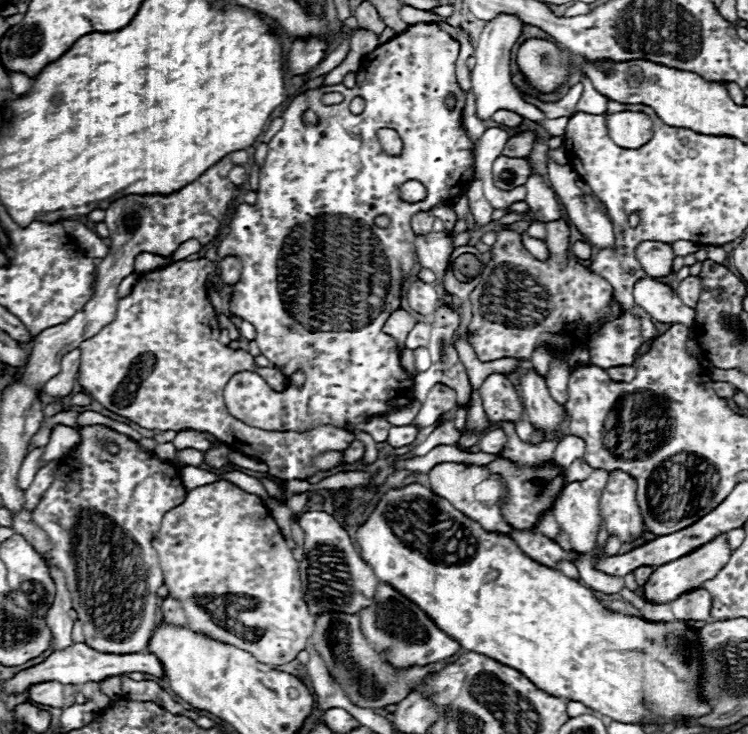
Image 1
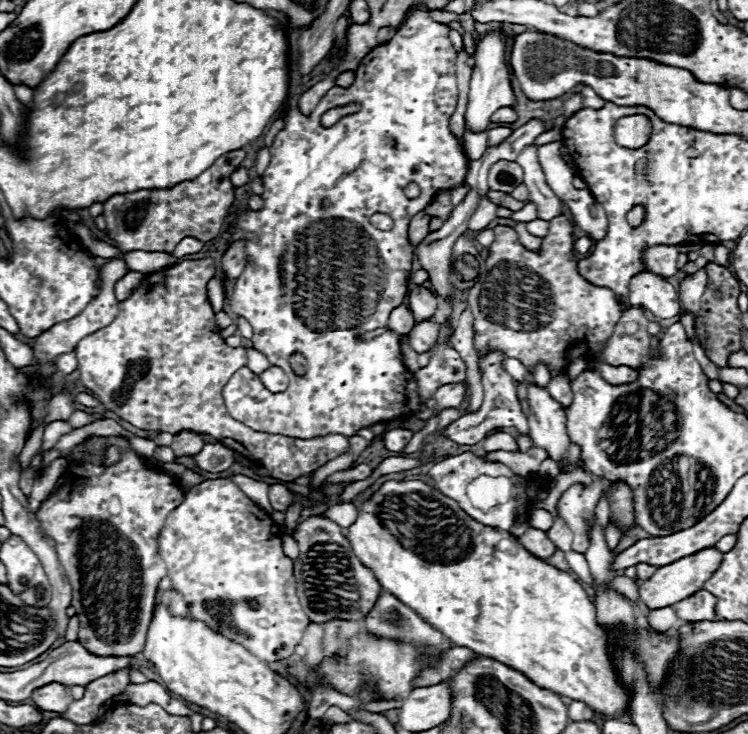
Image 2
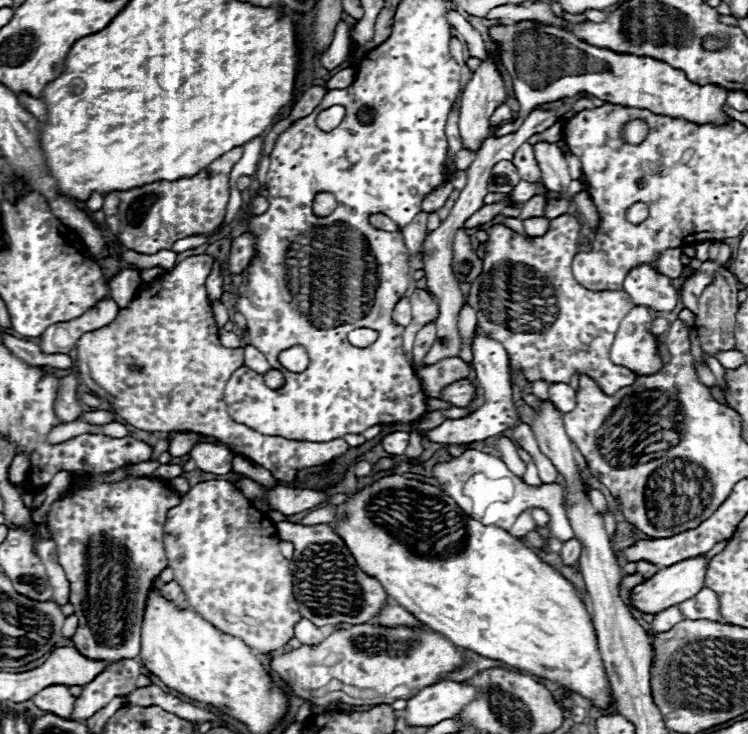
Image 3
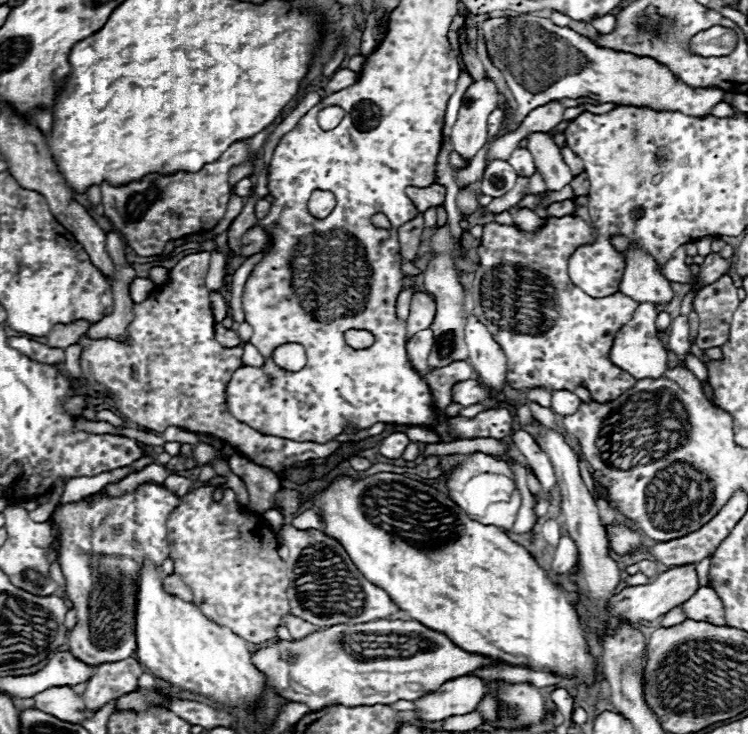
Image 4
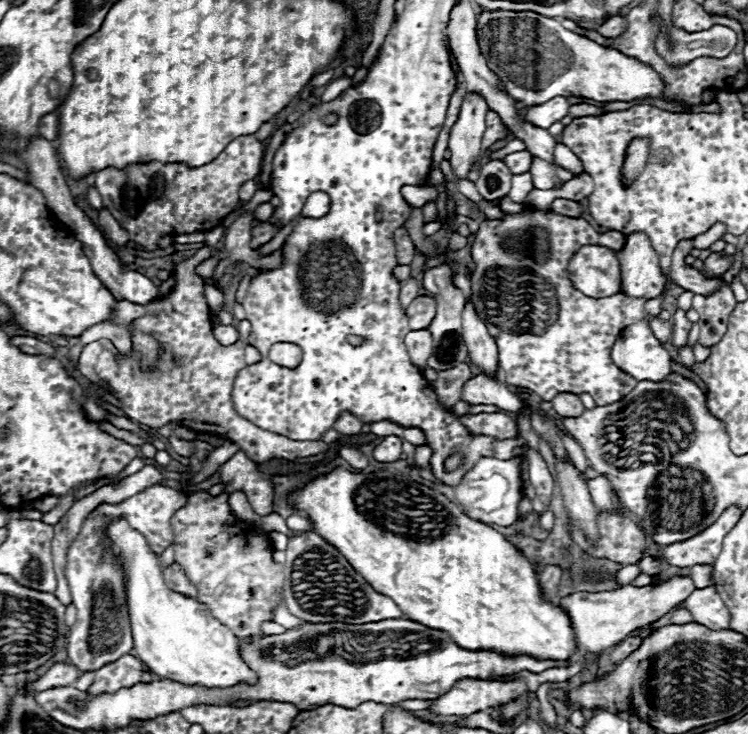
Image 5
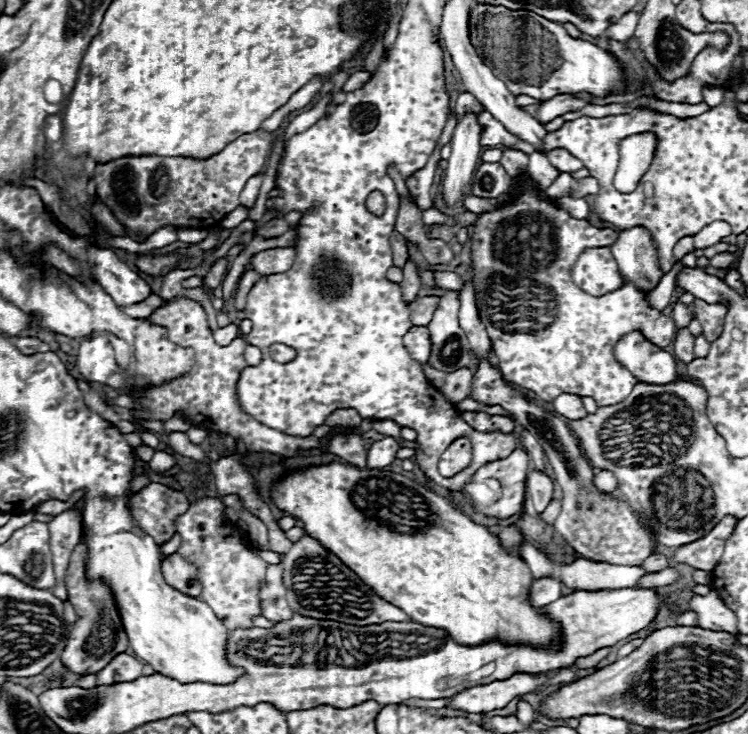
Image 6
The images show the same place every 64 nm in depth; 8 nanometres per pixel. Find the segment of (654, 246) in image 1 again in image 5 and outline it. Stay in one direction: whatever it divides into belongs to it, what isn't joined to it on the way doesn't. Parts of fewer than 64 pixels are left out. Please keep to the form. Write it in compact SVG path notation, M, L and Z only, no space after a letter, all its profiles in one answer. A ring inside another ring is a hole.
M682 240L682 242L676 246L674 256L672 256L672 266L670 266L668 278L670 278L674 284L678 284L678 286L682 286L684 290L690 290L690 292L694 292L694 294L712 294L712 292L716 292L718 286L720 286L720 280L718 280L718 278L706 280L700 270L694 270L692 266L688 266L688 264L684 262L684 258L686 258L688 252L690 252L690 248L694 248L694 246L692 246L692 240Z

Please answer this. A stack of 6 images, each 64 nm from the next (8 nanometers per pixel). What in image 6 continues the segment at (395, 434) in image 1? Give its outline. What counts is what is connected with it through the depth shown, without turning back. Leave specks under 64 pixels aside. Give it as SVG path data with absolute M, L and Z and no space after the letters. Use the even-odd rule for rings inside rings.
M386 436L380 442L374 442L372 448L368 450L368 468L382 468L388 466L396 460L396 452L400 450L400 444L396 442L396 438Z

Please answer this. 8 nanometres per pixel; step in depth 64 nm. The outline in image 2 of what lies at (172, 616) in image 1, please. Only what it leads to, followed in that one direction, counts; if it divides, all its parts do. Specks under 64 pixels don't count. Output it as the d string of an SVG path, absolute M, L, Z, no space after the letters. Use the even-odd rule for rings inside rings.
M166 590L160 596L160 602L166 604L166 608L170 610L172 616L186 616L186 602L182 600L182 596L174 590Z

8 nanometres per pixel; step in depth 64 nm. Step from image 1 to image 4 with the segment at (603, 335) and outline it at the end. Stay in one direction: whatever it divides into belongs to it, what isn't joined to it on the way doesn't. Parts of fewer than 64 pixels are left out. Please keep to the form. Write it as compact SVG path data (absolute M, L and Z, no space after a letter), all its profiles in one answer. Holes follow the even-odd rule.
M640 304L634 312L634 316L618 330L618 336L614 338L614 346L610 350L610 360L630 372L636 380L640 378L660 378L666 368L668 368L668 356L666 356L666 348L662 344L662 340L658 338L658 332L656 332L656 316L658 316L658 310L654 304Z

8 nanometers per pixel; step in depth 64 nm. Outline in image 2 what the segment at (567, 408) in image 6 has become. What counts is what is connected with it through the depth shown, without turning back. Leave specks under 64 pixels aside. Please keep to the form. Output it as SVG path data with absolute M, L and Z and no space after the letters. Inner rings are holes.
M560 372L558 376L550 378L546 390L548 390L548 394L550 394L558 404L562 404L564 408L568 408L568 406L572 404L572 388L570 388L570 380L568 380L566 372Z

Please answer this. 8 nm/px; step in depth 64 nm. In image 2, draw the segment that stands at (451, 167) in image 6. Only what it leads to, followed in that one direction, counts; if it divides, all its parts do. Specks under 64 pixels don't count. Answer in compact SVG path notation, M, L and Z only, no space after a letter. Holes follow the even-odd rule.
M498 28L498 30L488 30L484 36L480 36L474 60L476 66L472 68L472 80L470 80L470 96L468 96L468 108L466 108L466 126L472 128L474 132L486 130L490 116L504 106L514 108L516 96L512 92L510 84L510 72L508 72L508 62L506 62L506 42L508 36Z

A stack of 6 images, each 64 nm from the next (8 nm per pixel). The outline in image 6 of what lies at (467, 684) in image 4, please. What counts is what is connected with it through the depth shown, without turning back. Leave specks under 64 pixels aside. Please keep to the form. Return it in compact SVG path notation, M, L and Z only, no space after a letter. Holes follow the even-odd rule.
M514 674L508 680L494 680L490 684L478 684L474 688L464 688L462 692L454 694L446 708L482 714L496 708L508 706L512 698L524 696L534 692L540 684L544 684L548 676L544 674Z

